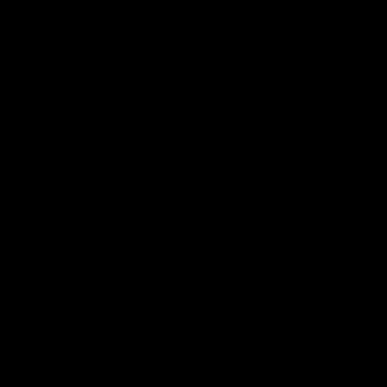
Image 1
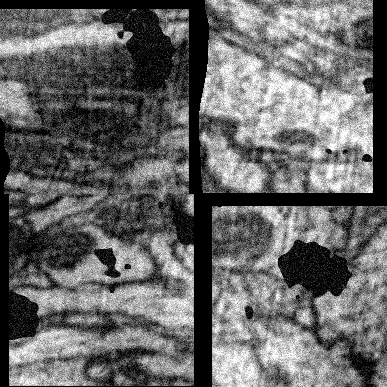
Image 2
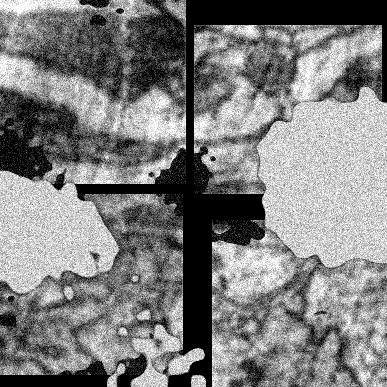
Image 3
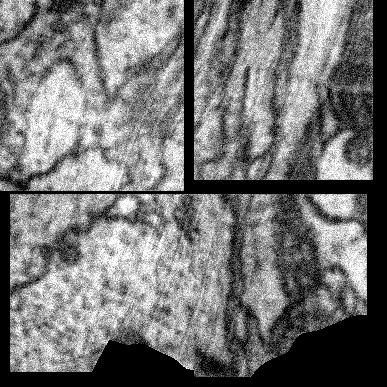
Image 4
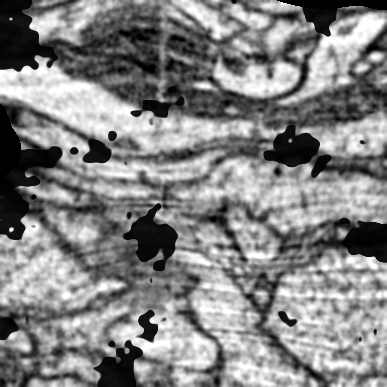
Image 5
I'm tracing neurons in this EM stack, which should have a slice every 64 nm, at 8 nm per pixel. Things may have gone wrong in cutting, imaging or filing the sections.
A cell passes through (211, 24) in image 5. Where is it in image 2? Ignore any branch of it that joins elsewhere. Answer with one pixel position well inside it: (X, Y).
(45, 216)

